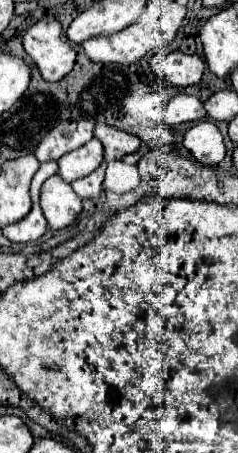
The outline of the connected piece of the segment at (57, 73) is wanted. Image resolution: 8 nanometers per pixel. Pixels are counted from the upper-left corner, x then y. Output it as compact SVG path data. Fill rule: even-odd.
M58 20L36 22L24 34L22 42L24 42L24 50L36 62L44 80L58 82L72 70L76 52L72 44L64 38Z

